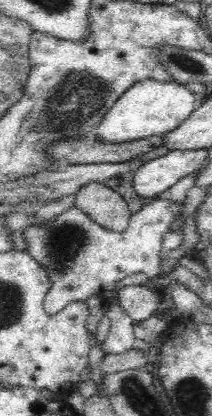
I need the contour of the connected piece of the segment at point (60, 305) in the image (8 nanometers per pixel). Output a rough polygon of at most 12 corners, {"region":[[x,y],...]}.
{"region":[[156,199],[121,233],[75,205],[21,231],[53,317],[162,273],[182,211]]}

